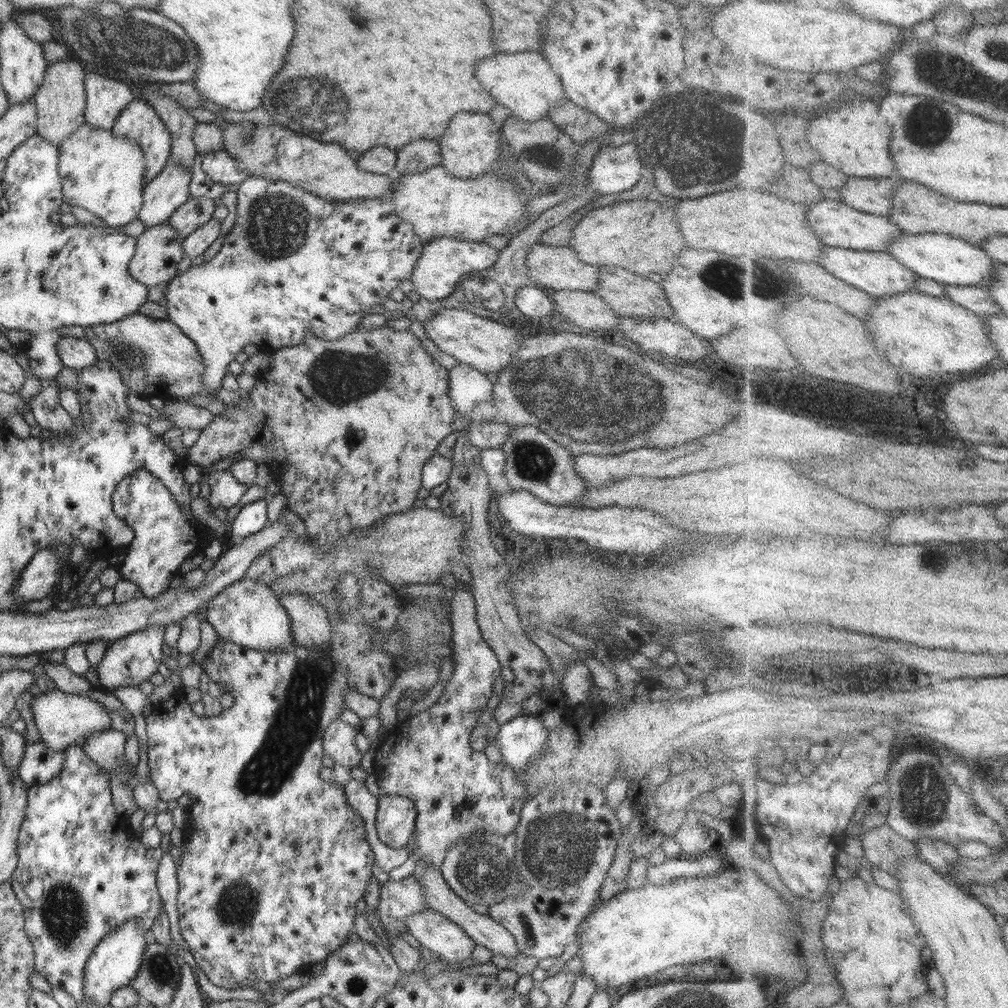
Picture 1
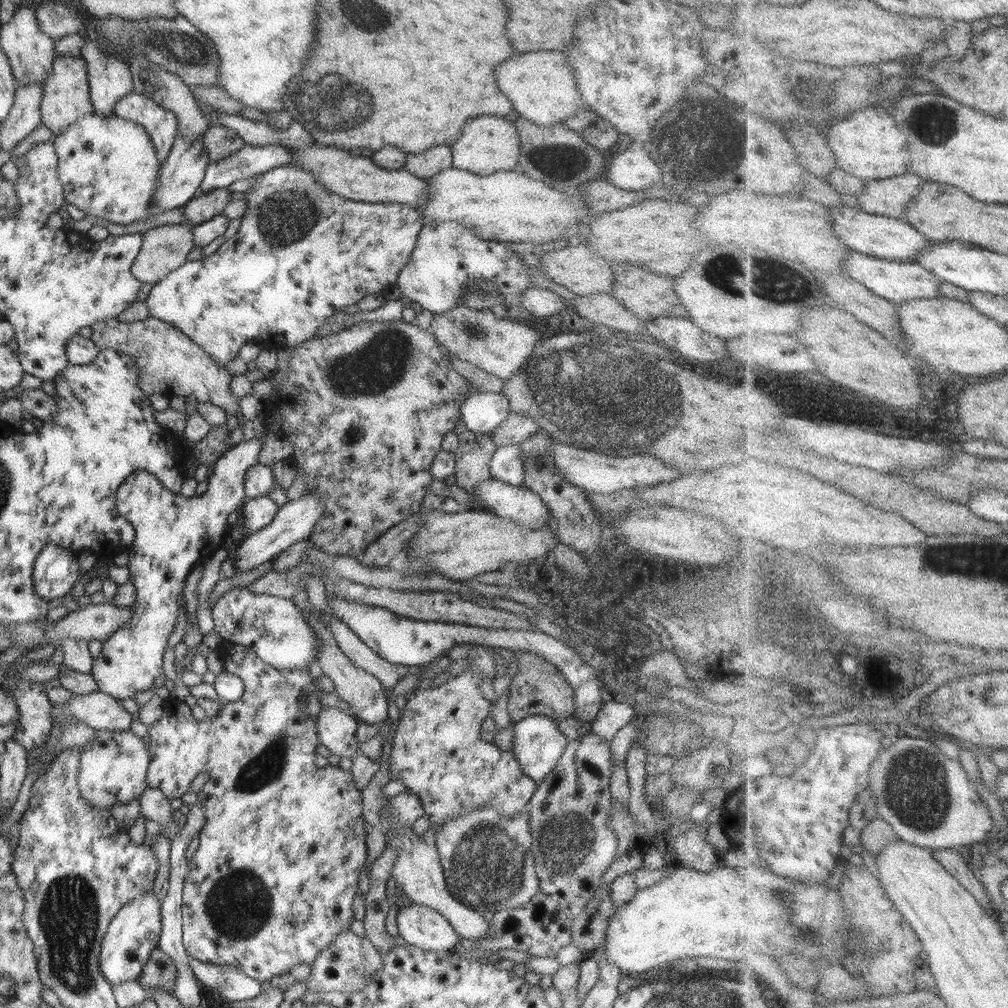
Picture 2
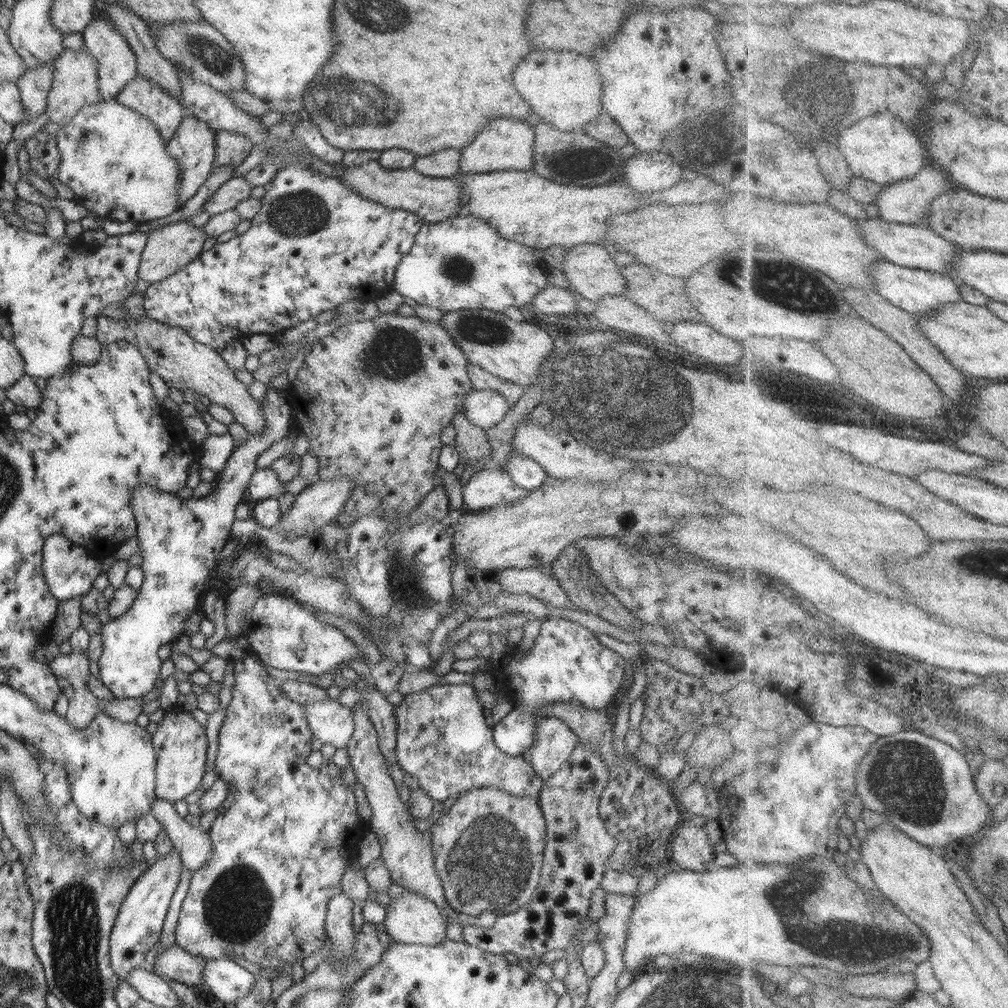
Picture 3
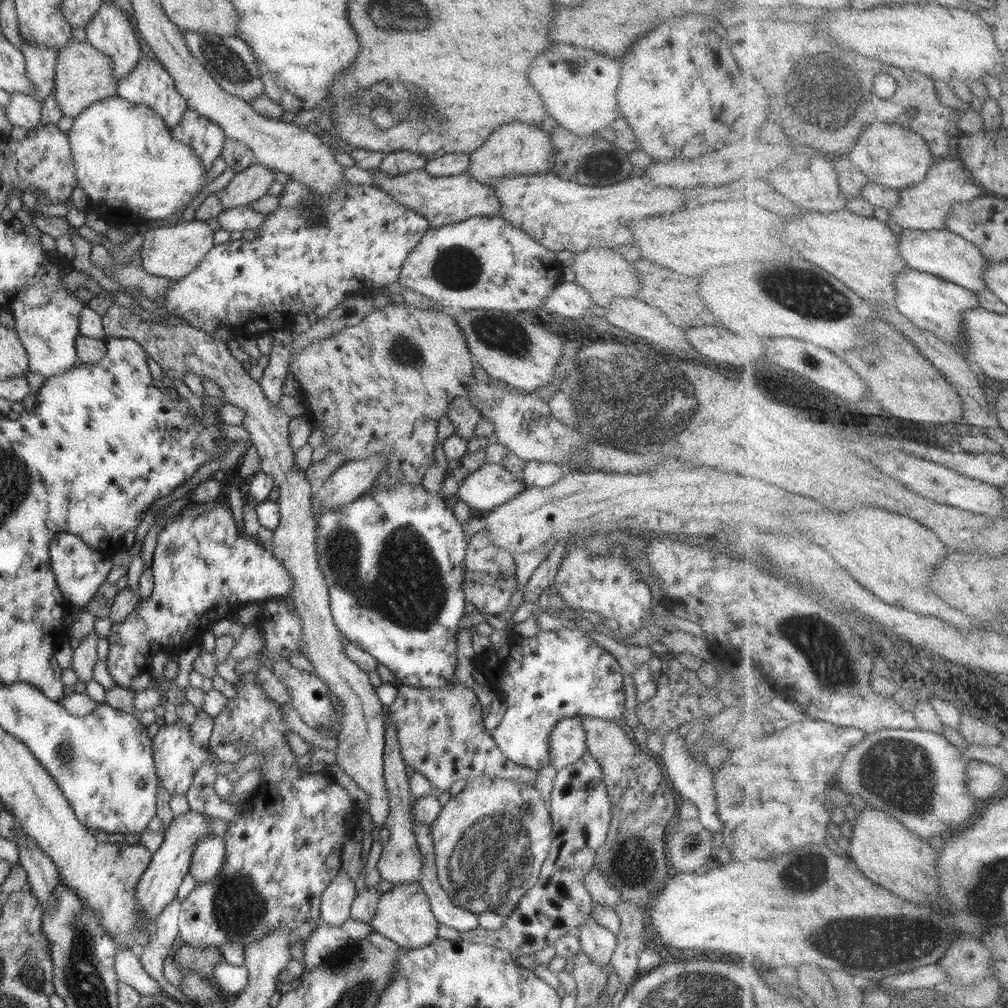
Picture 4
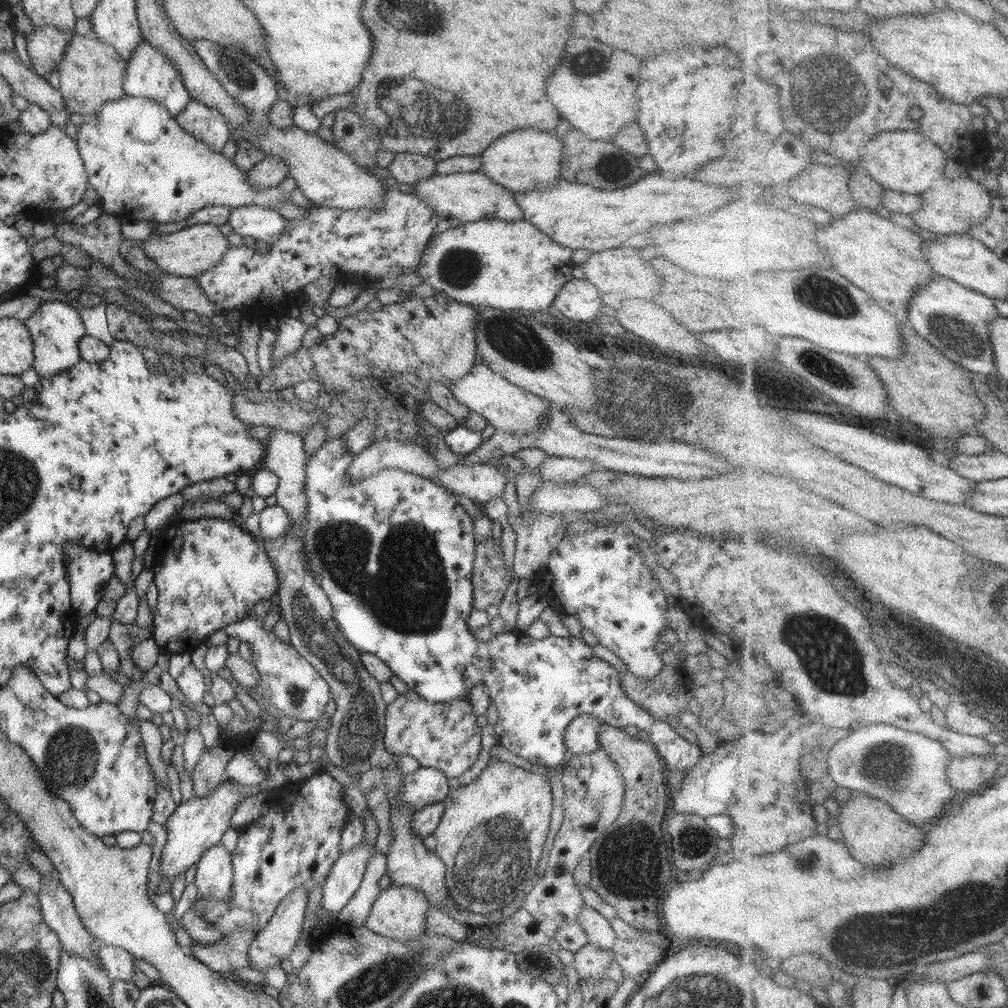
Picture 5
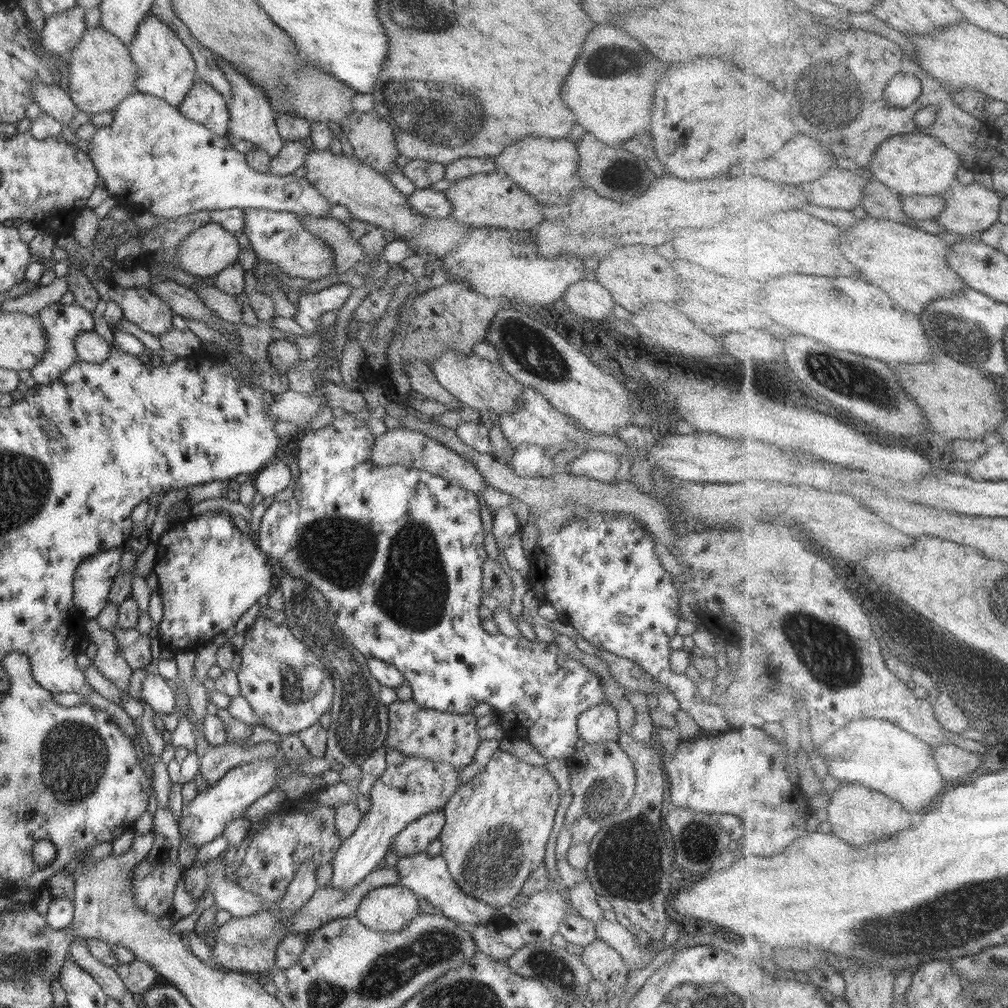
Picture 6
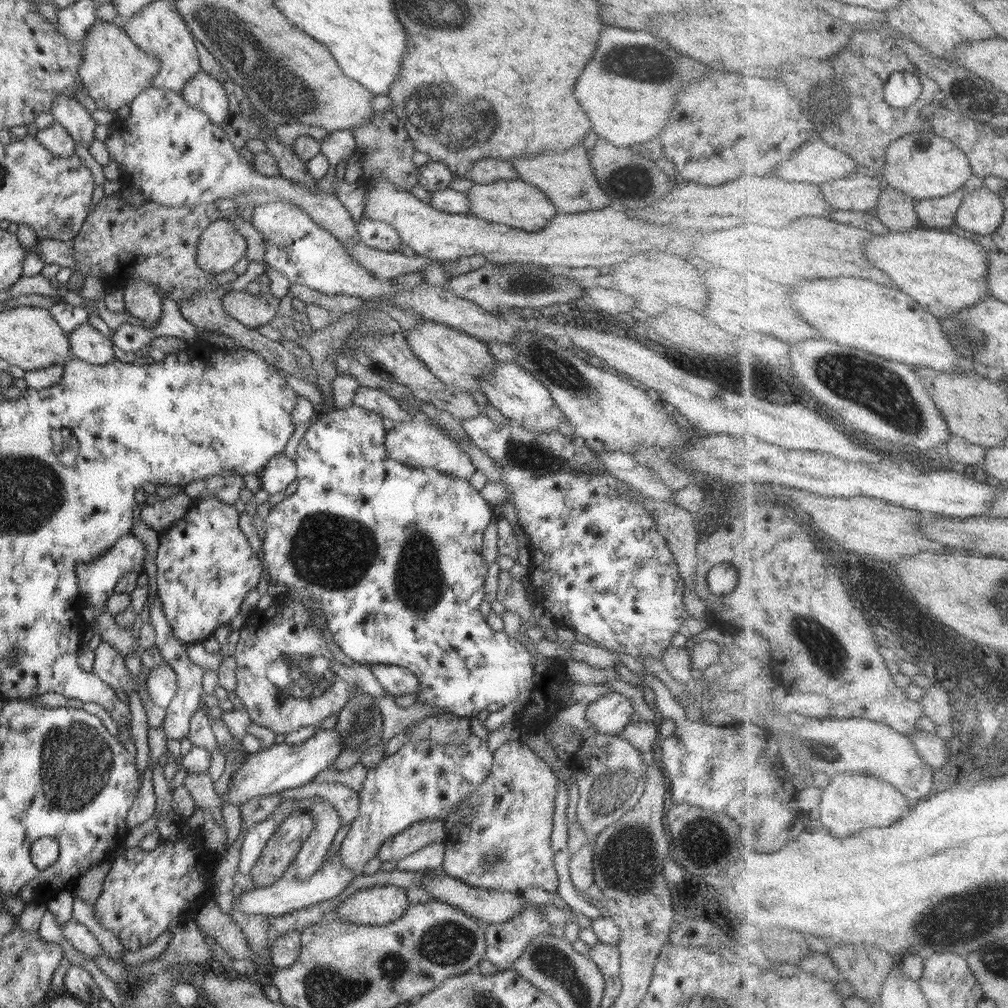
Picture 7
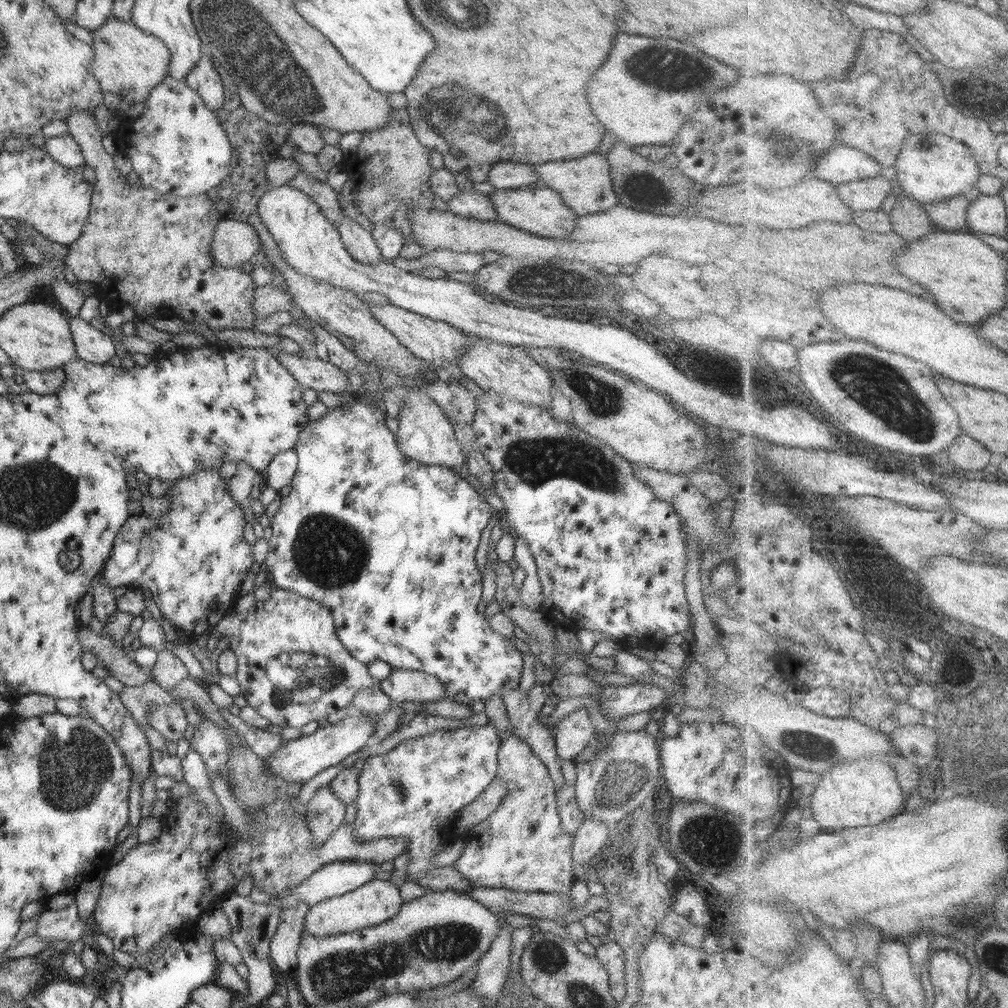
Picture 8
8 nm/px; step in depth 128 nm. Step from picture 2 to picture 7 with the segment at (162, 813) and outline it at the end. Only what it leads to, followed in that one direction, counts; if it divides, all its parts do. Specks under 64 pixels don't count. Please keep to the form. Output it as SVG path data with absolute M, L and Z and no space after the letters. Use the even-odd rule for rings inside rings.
M325 862L320 870L316 871L308 880L298 880L294 877L285 877L276 884L268 887L256 888L247 892L237 891L237 908L244 914L265 914L266 916L282 916L288 912L300 910L322 901L330 900L339 895L358 874L351 872L340 862Z

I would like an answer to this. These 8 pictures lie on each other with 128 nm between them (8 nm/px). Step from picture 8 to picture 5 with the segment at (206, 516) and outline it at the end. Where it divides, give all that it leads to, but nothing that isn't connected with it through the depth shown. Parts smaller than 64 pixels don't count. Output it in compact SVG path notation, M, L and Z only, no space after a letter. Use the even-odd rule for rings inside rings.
M220 518L178 520L168 525L163 534L162 546L156 549L150 568L158 592L158 603L153 608L152 637L161 653L191 654L217 630L248 617L256 603L275 599L279 578L271 558L258 538L244 532L233 521ZM66 543L63 553L73 610L84 616L95 614L105 585L115 576L111 553L97 553L76 543Z

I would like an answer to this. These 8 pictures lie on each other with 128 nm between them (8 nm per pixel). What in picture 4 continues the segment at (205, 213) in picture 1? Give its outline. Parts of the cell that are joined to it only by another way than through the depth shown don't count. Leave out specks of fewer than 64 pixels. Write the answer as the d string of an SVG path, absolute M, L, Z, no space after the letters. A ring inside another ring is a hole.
M255 163L236 173L229 184L220 192L219 201L224 209L236 206L246 206L258 200L268 192L274 179L271 168L261 163Z

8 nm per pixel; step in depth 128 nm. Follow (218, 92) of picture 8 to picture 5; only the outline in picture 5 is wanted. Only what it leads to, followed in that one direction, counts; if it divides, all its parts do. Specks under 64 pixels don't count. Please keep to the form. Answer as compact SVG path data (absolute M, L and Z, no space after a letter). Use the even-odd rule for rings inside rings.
M191 99L186 109L175 119L186 132L203 142L210 150L222 151L232 136L228 123L221 116L220 111L208 109Z

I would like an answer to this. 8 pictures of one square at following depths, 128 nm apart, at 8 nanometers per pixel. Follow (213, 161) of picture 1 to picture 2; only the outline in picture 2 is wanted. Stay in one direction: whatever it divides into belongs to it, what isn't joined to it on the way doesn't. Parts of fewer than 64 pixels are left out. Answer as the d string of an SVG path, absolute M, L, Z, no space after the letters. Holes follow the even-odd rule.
M285 144L266 146L244 145L234 154L207 164L203 181L196 196L214 189L226 188L237 180L268 172L293 161L293 151Z

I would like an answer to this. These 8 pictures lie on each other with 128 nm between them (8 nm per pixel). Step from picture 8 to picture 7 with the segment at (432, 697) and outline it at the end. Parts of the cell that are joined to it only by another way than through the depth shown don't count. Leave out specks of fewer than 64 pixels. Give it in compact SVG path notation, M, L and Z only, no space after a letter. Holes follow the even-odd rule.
M373 664L368 666L388 695L402 696L416 694L419 682L416 676L404 667Z

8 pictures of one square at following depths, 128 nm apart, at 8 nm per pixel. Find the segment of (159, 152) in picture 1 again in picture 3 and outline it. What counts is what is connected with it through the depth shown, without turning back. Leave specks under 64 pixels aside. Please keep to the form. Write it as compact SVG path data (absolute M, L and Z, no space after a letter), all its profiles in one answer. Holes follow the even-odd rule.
M137 76L127 84L118 93L116 101L142 117L148 118L156 126L166 144L174 136L182 119L189 114L178 100L159 84L147 80L145 76Z

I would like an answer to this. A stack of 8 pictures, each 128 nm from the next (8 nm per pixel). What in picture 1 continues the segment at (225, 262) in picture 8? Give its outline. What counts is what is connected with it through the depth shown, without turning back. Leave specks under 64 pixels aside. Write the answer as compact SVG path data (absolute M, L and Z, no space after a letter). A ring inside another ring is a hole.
M168 222L147 229L136 239L136 250L128 265L130 276L147 287L153 287L169 282L178 275L178 263L184 258L182 251L182 238L176 238L179 234L168 225Z

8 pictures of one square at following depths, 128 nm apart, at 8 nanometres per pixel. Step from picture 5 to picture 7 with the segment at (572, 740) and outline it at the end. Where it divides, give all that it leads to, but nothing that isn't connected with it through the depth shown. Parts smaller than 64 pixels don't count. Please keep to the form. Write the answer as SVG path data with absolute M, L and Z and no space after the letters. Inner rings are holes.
M611 690L600 700L589 702L585 712L585 720L596 726L598 734L619 736L632 713L630 699Z

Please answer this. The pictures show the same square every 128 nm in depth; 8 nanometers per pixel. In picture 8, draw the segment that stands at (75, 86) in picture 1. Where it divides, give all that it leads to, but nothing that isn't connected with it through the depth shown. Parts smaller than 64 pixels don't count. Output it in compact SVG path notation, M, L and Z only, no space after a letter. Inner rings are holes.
M106 19L97 30L92 31L94 60L89 71L100 83L102 97L108 109L116 108L123 114L136 103L146 102L150 91L166 77L171 54L162 39L152 37L136 29L131 21Z

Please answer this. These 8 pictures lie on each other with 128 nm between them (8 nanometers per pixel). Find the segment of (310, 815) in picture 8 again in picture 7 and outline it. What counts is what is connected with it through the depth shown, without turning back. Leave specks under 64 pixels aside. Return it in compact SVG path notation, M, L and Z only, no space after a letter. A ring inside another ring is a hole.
M317 797L306 813L316 819L316 824L293 864L293 877L298 880L308 880L321 869L326 862L326 851L330 848L336 831L342 826L339 812L323 798Z

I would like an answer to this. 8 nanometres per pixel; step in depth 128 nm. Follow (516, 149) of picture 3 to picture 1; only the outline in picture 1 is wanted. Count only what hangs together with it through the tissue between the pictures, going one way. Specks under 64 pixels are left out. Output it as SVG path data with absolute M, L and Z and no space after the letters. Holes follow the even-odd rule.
M462 112L452 116L448 128L436 141L441 154L439 165L454 178L473 179L484 173L492 173L495 160L502 155L502 148L506 147L501 128L494 124L488 113Z

